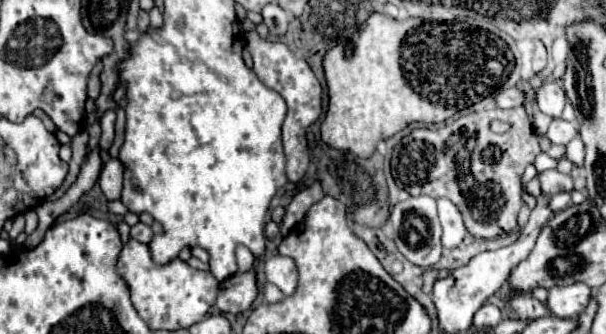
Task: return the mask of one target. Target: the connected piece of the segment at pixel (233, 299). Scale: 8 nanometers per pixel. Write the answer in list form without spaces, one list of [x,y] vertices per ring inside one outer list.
[[[250,269],[246,273],[236,273],[220,283],[220,295],[214,307],[220,313],[230,313],[230,315],[244,313],[256,301],[258,291],[260,291],[260,285],[256,279],[256,271]]]

